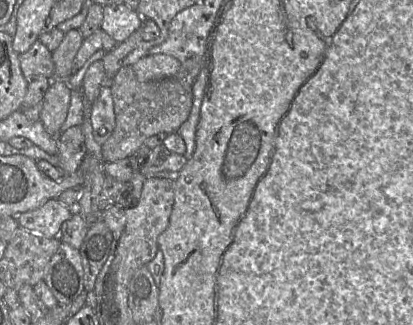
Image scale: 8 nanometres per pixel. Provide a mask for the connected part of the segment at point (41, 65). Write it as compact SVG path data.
M39 40L28 51L19 54L19 62L28 83L37 77L55 78L52 52Z

